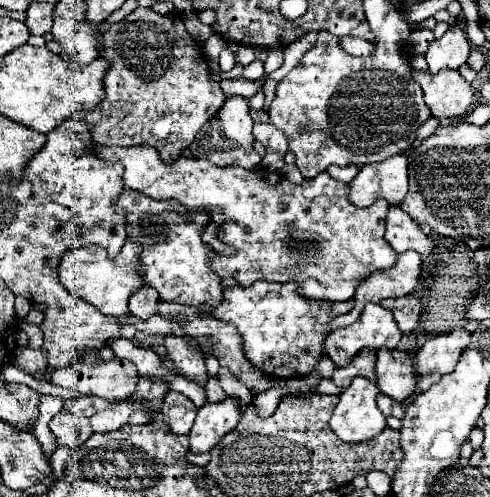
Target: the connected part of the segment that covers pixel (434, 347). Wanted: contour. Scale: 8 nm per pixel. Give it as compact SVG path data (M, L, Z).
M455 329L429 339L415 355L417 391L427 391L443 375L453 373L461 353L469 345L469 339L471 335L465 329Z

